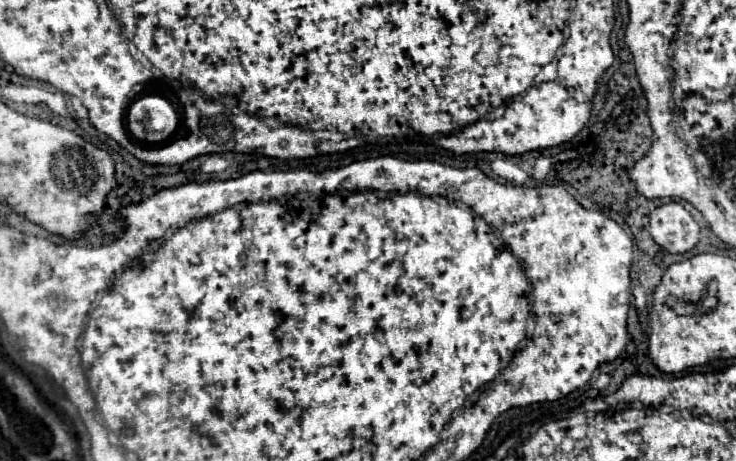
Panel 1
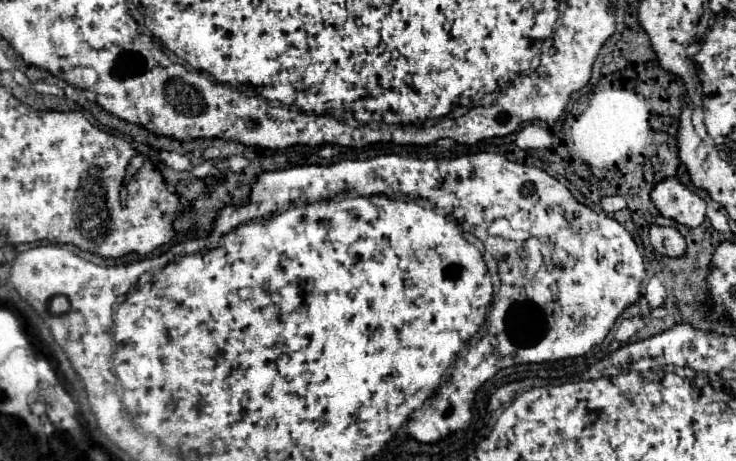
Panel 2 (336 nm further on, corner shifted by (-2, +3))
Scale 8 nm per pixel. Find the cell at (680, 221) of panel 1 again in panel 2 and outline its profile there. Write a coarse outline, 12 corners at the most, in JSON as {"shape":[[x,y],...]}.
{"shape":[[677,177],[651,199],[663,217],[687,227],[705,219],[705,201]]}

